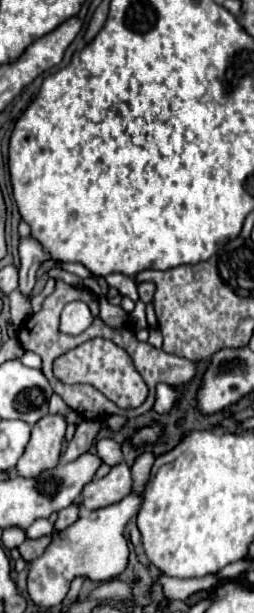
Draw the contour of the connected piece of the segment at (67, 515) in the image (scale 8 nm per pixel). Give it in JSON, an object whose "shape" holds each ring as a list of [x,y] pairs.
{"shape":[[[75,502],[75,504],[71,504],[71,506],[67,506],[67,508],[63,508],[63,510],[59,512],[59,518],[57,518],[57,522],[55,522],[55,530],[67,528],[67,526],[73,524],[77,518],[79,518],[79,504]]]}

